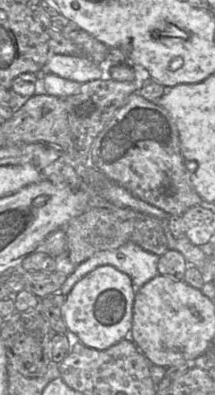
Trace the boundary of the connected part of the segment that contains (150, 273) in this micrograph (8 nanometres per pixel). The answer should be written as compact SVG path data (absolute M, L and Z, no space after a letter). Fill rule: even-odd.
M128 242L114 250L100 251L77 265L74 272L66 277L59 292L66 296L80 279L102 265L111 265L127 274L137 292L158 274L158 261L159 256L145 251L133 242Z

